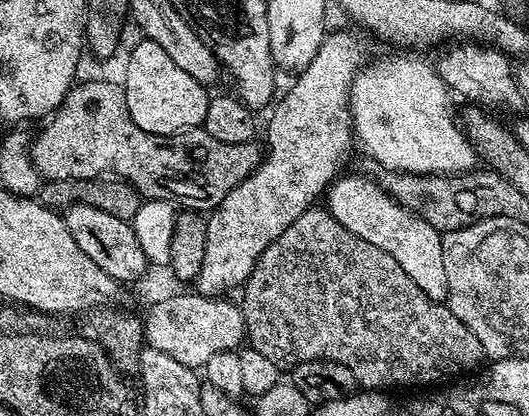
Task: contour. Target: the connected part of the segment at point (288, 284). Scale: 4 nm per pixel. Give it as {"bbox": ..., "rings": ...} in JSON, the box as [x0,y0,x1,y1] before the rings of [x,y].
{"bbox":[261,206,484,390],"rings":[[[312,206],[305,210],[297,222],[282,232],[281,238],[269,242],[263,251],[261,272],[262,268],[261,349],[269,357],[292,356],[292,361],[301,364],[310,360],[341,362],[341,366],[353,370],[356,385],[367,390],[395,390],[391,388],[402,384],[435,386],[446,376],[459,378],[474,373],[484,363],[483,347],[477,342],[477,334],[454,316],[446,303],[434,304],[430,294],[418,284],[420,281],[406,273],[393,254],[385,254],[381,246],[357,238],[357,234],[341,226],[326,207]]]}

